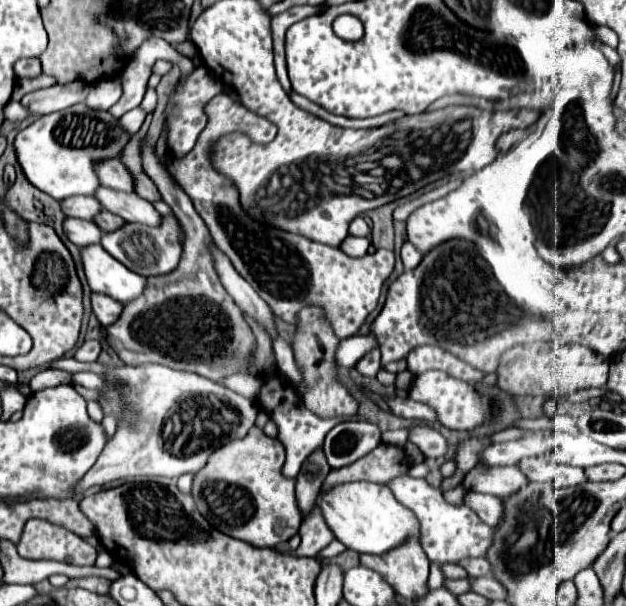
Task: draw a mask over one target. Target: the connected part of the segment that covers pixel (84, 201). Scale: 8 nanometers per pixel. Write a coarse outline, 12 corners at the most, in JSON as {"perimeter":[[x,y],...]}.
{"perimeter":[[71,196],[61,206],[67,216],[93,220],[103,210],[93,196]]}

